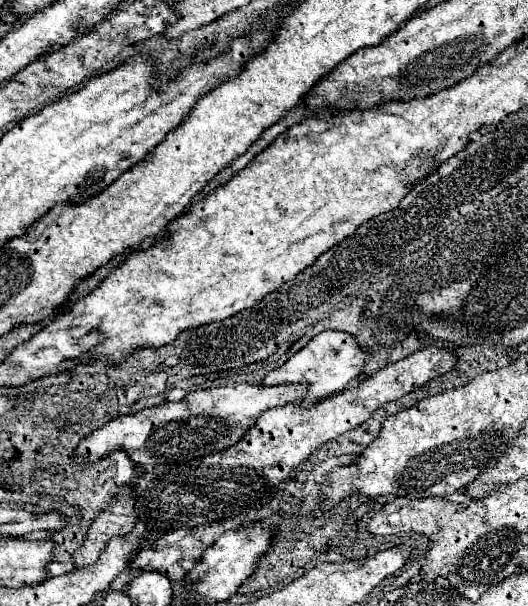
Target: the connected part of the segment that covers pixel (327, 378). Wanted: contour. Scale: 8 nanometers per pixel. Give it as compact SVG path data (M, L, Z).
M324 331L314 337L306 347L302 347L292 359L288 359L282 367L270 371L264 377L264 385L282 385L282 383L302 383L308 387L308 394L301 403L310 407L330 395L344 391L344 385L352 385L354 379L362 375L366 363L366 351L360 347L354 335L340 331Z

